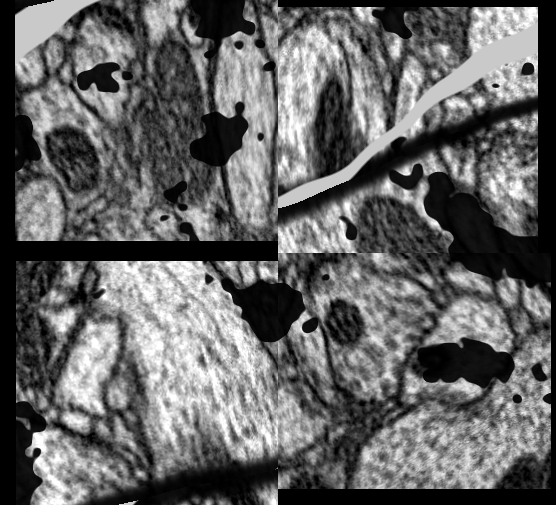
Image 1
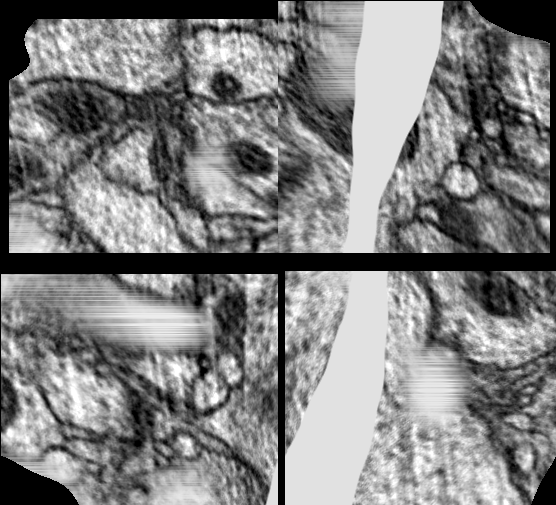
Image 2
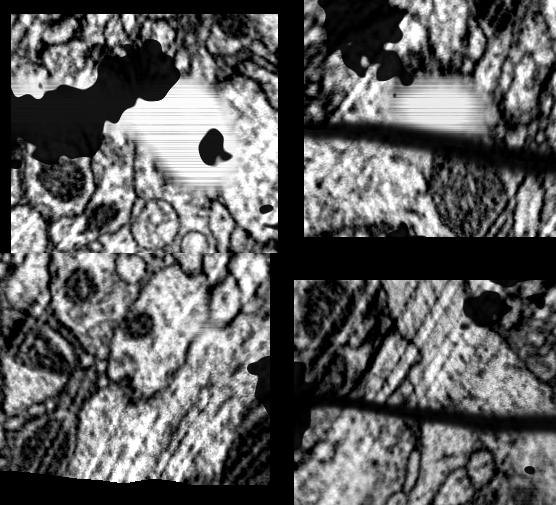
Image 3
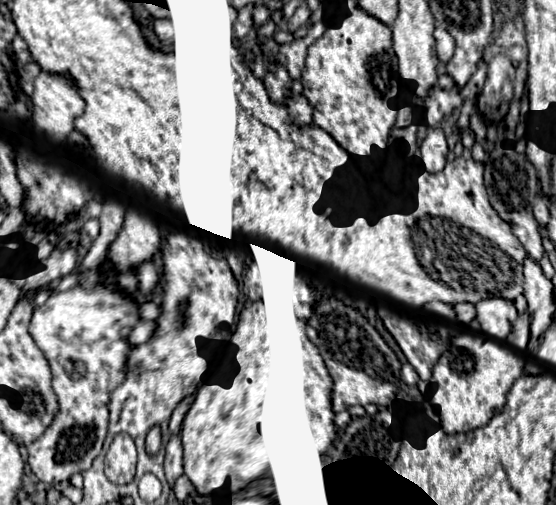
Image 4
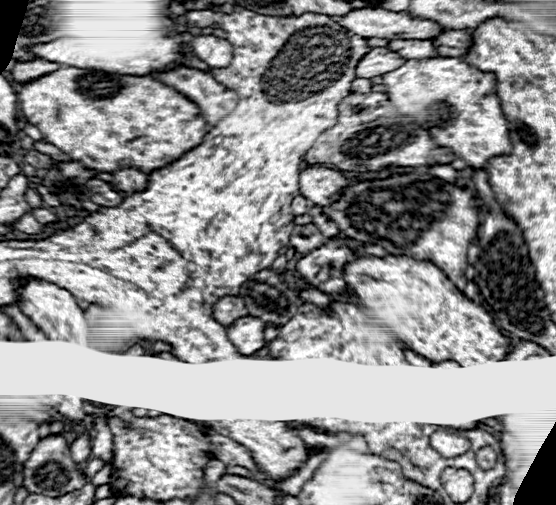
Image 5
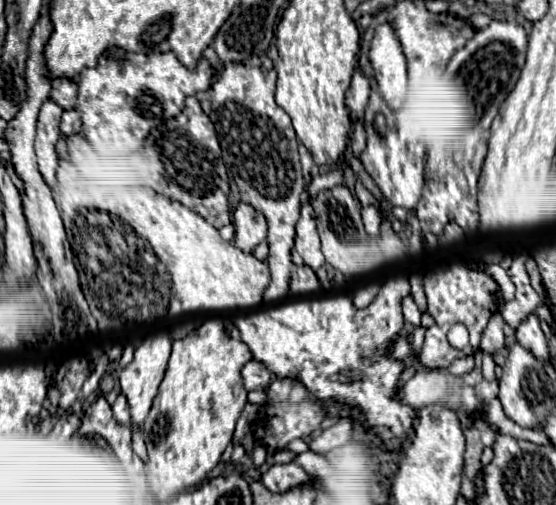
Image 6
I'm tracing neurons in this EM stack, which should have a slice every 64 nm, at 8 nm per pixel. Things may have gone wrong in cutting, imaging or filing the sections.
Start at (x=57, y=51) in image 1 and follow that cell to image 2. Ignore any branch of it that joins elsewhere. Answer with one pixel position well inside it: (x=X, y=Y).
(x=93, y=450)

